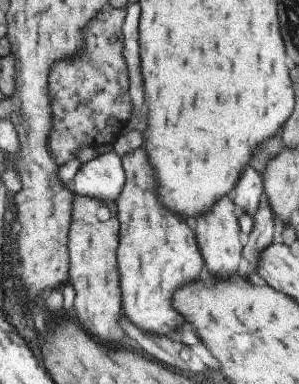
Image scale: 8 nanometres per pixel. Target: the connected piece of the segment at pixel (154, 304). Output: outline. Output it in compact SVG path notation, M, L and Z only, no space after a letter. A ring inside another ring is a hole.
M134 149L122 157L126 173L124 187L116 203L116 217L120 223L118 235L118 273L122 291L122 313L128 321L152 335L172 335L186 321L172 309L172 295L186 283L200 277L202 259L188 225L158 205L154 193L152 171L140 149Z

